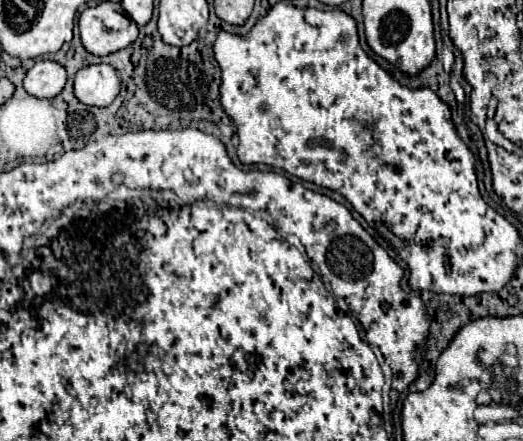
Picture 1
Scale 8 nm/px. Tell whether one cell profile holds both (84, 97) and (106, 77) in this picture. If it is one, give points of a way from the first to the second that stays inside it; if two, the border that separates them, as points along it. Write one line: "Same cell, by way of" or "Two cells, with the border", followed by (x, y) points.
Same cell, by way of (98, 92)

